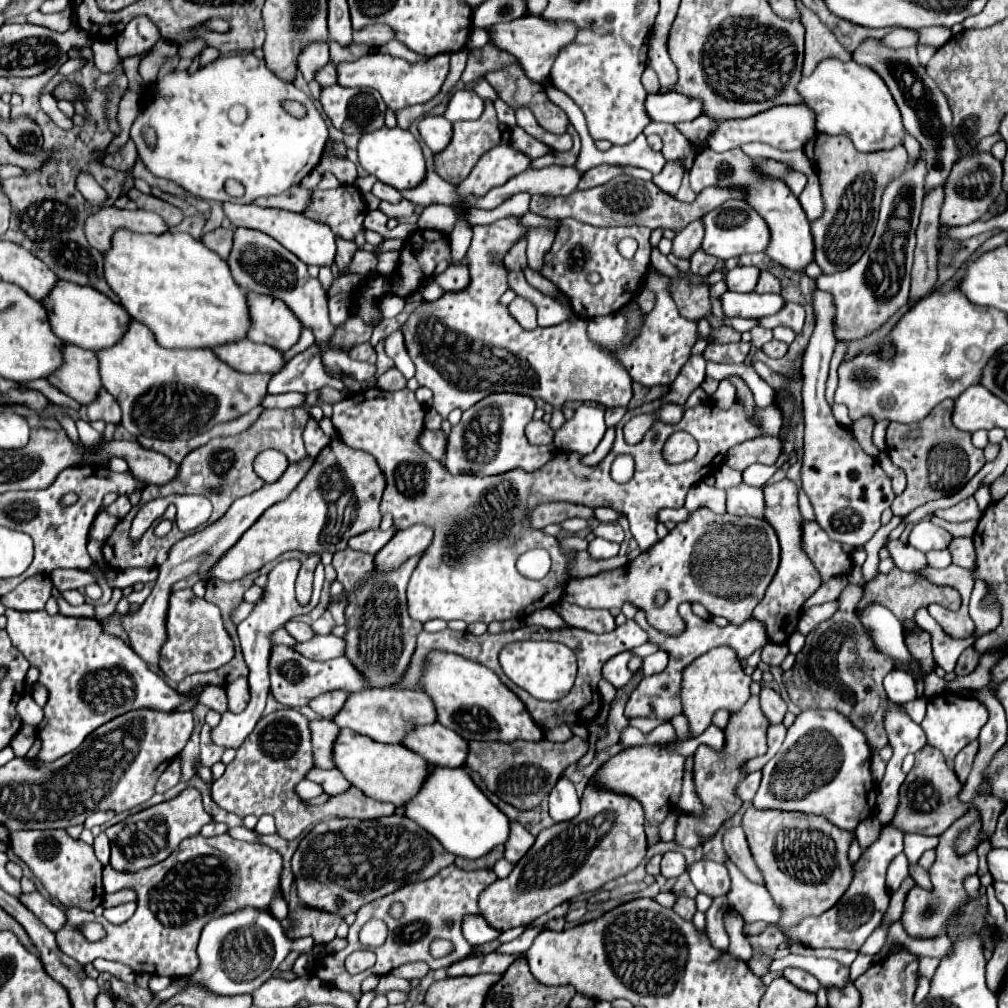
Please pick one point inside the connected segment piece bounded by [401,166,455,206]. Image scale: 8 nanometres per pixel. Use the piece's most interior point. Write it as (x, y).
(433, 190)

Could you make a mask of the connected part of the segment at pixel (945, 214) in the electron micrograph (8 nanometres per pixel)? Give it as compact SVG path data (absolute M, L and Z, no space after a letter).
M989 152L969 154L965 158L961 158L959 162L955 162L955 166L947 178L945 204L941 208L939 222L943 226L961 226L961 224L971 224L971 222L979 220L985 212L989 212L989 208L1001 194L1001 178L1003 178L1003 166Z

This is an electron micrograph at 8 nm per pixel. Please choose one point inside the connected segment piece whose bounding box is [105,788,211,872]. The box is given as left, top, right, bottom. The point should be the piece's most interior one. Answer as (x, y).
(148, 837)

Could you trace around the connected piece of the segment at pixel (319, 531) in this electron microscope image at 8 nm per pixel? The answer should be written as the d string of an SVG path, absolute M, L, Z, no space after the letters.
M331 440L315 464L289 494L285 502L279 502L259 516L259 522L239 538L227 554L213 566L211 576L221 580L239 580L251 572L257 572L267 562L275 560L287 550L301 552L335 552L347 546L347 540L371 528L379 528L381 512L379 502L385 488L385 476L375 464L375 458L363 450L353 450L341 440Z

